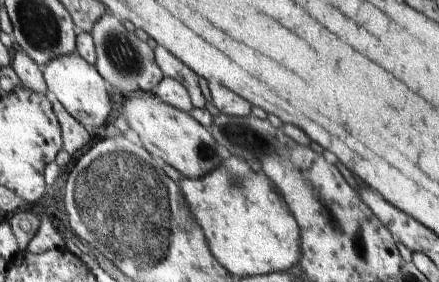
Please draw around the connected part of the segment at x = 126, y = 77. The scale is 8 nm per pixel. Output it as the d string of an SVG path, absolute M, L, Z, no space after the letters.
M103 16L91 30L91 38L96 50L95 68L103 80L111 82L123 96L131 92L153 92L154 88L163 80L164 74L159 68L153 50L147 42L141 40L134 32L127 31L122 22L113 16Z

